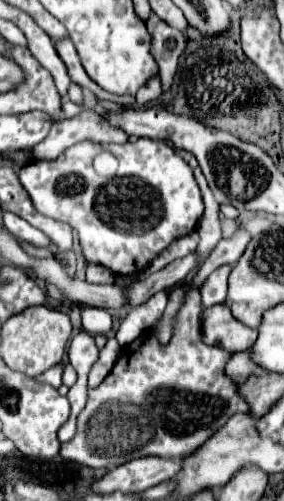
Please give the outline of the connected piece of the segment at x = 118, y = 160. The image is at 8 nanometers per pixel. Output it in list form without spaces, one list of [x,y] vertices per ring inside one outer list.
[[[139,138],[135,144],[95,144],[83,140],[55,160],[35,160],[19,170],[19,178],[39,214],[67,222],[81,236],[81,250],[89,264],[99,264],[113,274],[143,272],[175,238],[189,234],[203,216],[203,198],[193,170],[163,140]]]

